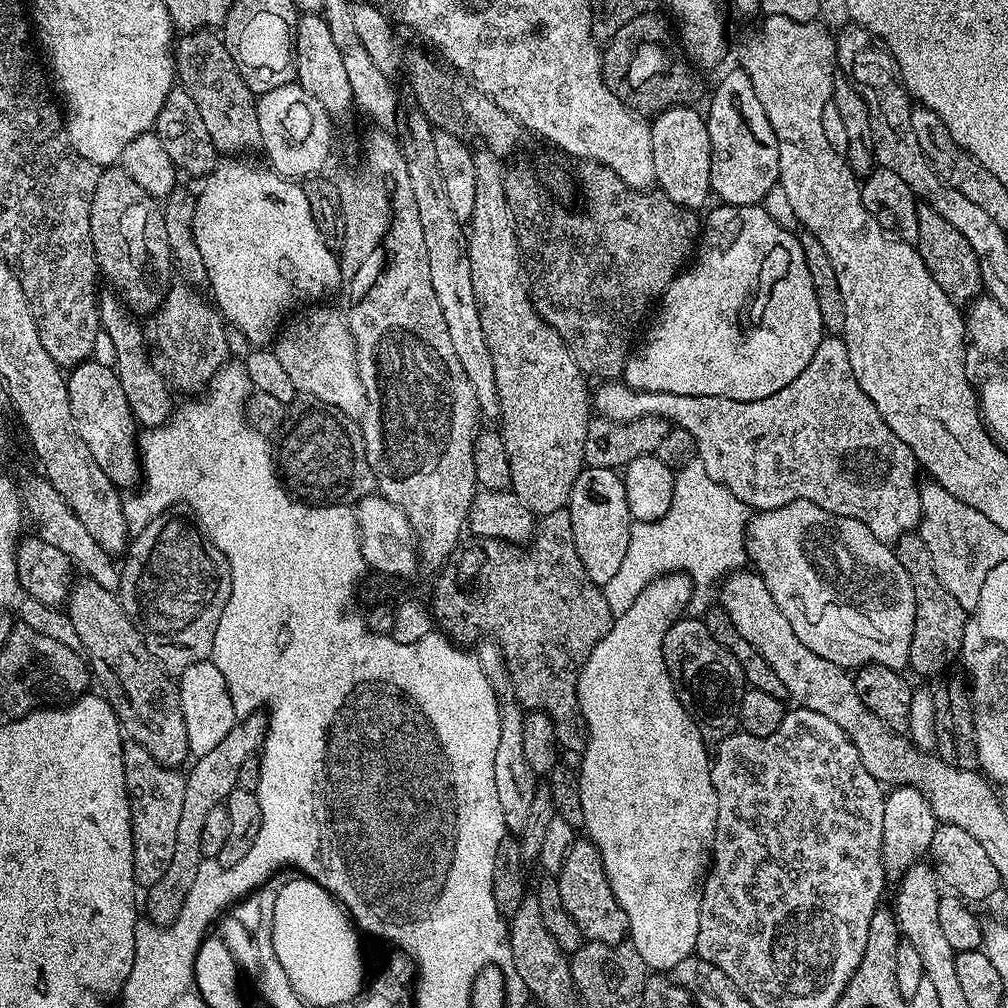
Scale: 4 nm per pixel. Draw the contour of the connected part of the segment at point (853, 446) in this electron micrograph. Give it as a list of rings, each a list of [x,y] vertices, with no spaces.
[[[825,335],[818,350],[814,350],[814,358],[810,358],[810,366],[806,366],[806,370],[802,370],[802,374],[798,374],[798,378],[794,378],[794,382],[790,382],[790,386],[782,386],[782,390],[778,390],[778,394],[770,394],[770,398],[762,398],[761,400],[742,402],[717,396],[639,392],[623,382],[604,382],[599,386],[601,388],[597,392],[595,389],[594,392],[594,408],[595,411],[596,408],[600,411],[597,413],[603,419],[625,424],[643,416],[657,416],[668,421],[669,425],[689,431],[696,443],[696,456],[702,462],[702,466],[706,466],[706,474],[710,474],[710,478],[714,478],[714,482],[726,486],[726,490],[730,490],[730,494],[734,494],[734,498],[747,504],[749,509],[765,512],[766,510],[774,510],[778,506],[786,506],[795,500],[809,500],[814,502],[814,506],[822,506],[822,510],[830,510],[830,514],[854,518],[858,522],[862,522],[862,526],[866,526],[866,530],[870,530],[870,534],[874,534],[874,538],[878,538],[883,544],[889,546],[895,545],[896,541],[901,540],[908,532],[919,529],[921,485],[916,484],[916,472],[918,473],[916,456],[910,450],[910,446],[906,446],[906,442],[902,442],[902,438],[898,438],[898,434],[894,434],[894,430],[890,430],[890,426],[886,426],[882,414],[878,414],[878,406],[874,406],[874,402],[870,402],[870,398],[866,398],[866,390],[862,390],[862,386],[858,386],[858,378],[854,378],[854,370],[850,370],[850,354],[846,354],[846,346],[839,335]]]

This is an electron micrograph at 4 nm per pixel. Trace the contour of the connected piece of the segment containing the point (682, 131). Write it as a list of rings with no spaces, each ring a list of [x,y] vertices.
[[[692,106],[665,109],[654,116],[650,127],[650,146],[654,152],[654,174],[659,191],[689,210],[697,210],[710,200],[710,134],[708,122]]]

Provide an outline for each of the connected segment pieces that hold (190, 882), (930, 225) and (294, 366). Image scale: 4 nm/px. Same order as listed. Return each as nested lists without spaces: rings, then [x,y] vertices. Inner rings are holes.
[[[248,714],[237,722],[230,734],[210,750],[210,754],[195,757],[193,766],[186,772],[184,793],[182,794],[182,815],[178,822],[178,842],[174,842],[174,858],[170,858],[170,866],[166,866],[166,874],[158,878],[147,889],[146,894],[156,894],[156,898],[146,898],[146,906],[156,906],[156,917],[166,912],[166,926],[171,924],[172,912],[182,910],[182,902],[186,902],[186,894],[190,894],[190,886],[194,886],[194,874],[198,874],[198,866],[202,863],[200,843],[202,829],[206,822],[206,814],[214,810],[214,806],[225,803],[229,794],[239,785],[239,771],[246,758],[257,755],[264,747],[264,733],[268,730],[267,719],[260,714]]]
[[[921,203],[918,207],[918,238],[914,247],[926,270],[930,270],[934,282],[938,282],[938,286],[942,286],[942,290],[957,305],[967,305],[984,292],[982,270],[974,250],[970,250],[970,242],[966,242],[966,238],[962,238],[962,234],[958,234],[958,230],[954,230],[954,226],[950,226],[950,222],[946,222],[946,218],[942,218],[942,214],[929,204]]]
[[[328,306],[309,309],[298,320],[293,319],[277,335],[272,351],[285,367],[286,374],[290,374],[297,393],[318,398],[343,412],[345,417],[356,418],[363,413],[365,399],[353,334],[341,311],[324,307]]]

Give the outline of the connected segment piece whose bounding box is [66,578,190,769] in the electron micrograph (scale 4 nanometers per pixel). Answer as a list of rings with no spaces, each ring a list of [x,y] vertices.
[[[81,579],[73,583],[68,593],[66,611],[82,641],[83,655],[95,683],[97,680],[104,687],[102,695],[119,718],[123,735],[131,743],[150,750],[158,763],[179,769],[190,753],[177,681],[146,650],[146,642],[124,612],[119,595],[104,590],[92,579]]]

